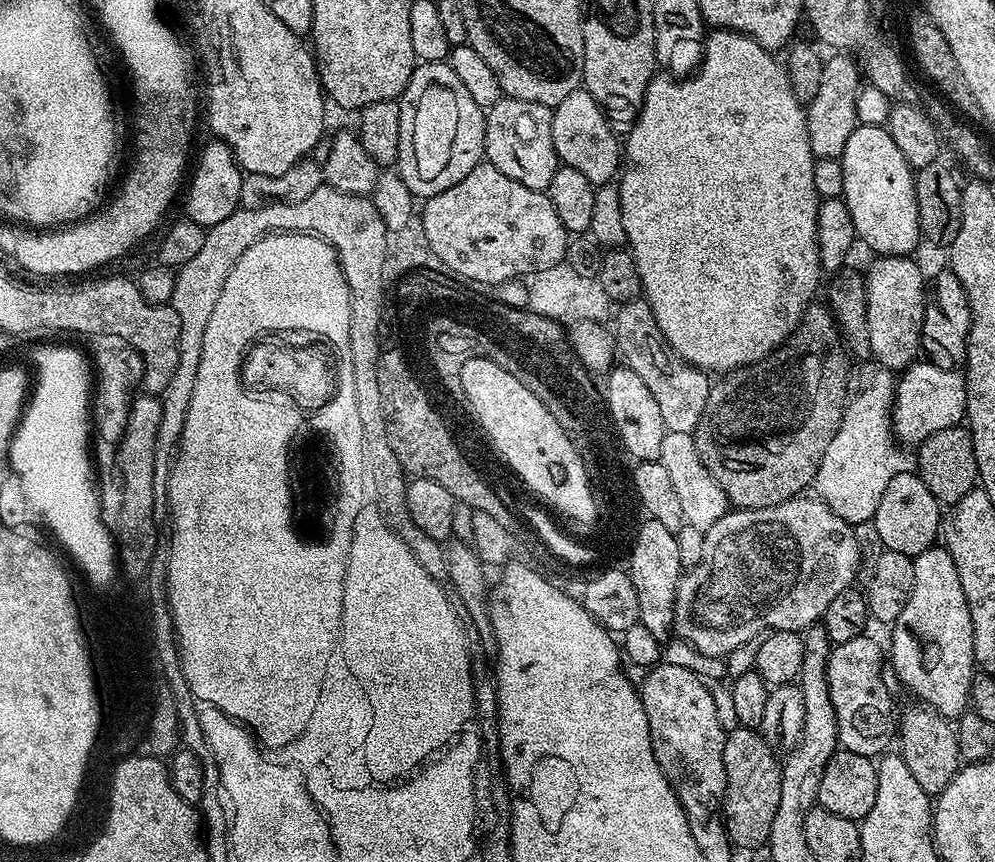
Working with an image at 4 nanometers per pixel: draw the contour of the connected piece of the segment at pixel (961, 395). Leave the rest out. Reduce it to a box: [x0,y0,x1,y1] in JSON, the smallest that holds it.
[892,362,968,446]

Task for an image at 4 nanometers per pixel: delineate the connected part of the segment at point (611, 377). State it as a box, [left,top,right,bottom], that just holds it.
[602,366,666,462]

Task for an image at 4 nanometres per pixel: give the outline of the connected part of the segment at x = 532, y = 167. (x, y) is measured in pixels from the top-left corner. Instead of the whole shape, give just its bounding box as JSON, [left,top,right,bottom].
[484,98,558,190]

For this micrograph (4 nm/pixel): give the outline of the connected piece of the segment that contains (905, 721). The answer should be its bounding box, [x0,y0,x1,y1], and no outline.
[898,702,962,798]

